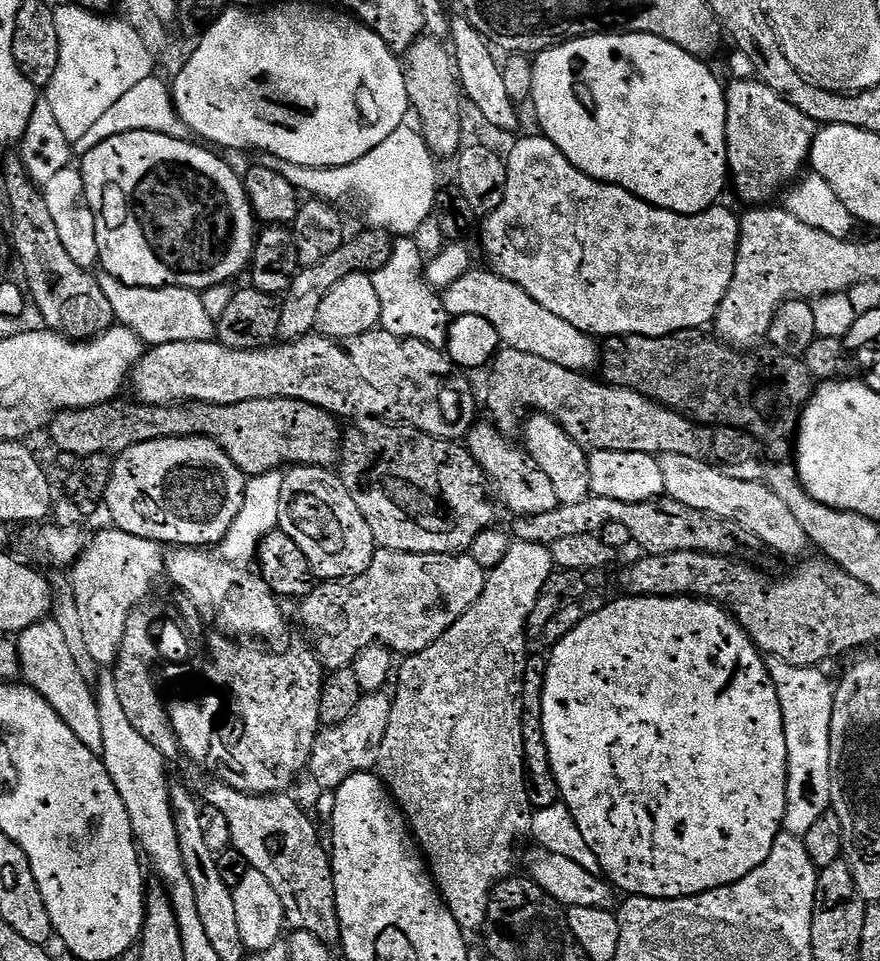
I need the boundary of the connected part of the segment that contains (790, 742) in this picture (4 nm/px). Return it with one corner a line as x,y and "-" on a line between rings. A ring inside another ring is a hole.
777,656
767,661
768,673
772,676
778,700
782,706
784,729
786,730
786,748
788,750
788,790
786,792
786,814
784,815
783,831
792,836
804,837
806,830
822,818
832,807
832,795
830,794
830,726
834,714
834,691
833,681
828,681
820,673
819,667
794,666

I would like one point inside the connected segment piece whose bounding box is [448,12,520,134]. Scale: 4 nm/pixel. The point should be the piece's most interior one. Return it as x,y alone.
482,81

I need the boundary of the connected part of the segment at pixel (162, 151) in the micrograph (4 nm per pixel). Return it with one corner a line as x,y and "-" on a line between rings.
135,131
118,134
117,137
106,139
101,145
94,146
89,153
79,161
78,167
84,179
84,193
88,199
90,210
96,219
96,229
98,230
98,244
100,250
99,267
105,273
122,282
131,288
167,288
173,283
172,280
179,272
185,272
192,276
191,283
197,289
203,290
210,286
218,286
235,281
235,276
240,276
249,271
250,265
256,254
258,243
258,217
254,211
251,196
244,186
241,173
235,172
226,161
220,156
215,156
212,152
207,152
204,148
199,148
196,144
191,144
188,140
179,140
179,135
168,135
152,131

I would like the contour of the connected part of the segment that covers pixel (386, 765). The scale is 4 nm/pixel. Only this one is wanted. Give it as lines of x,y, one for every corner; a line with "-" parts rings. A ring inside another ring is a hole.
529,540
509,543
506,558
502,558
502,562
498,562
498,566
487,573
484,589
474,606
470,606
470,610
466,610
466,614
462,614
462,618
458,618
458,622
454,622
454,626
450,626
450,630
446,630
446,634
442,634
438,642
426,646
426,650
411,653
401,668
399,665
398,675
394,680
396,692
394,691
390,726
386,730
386,738
382,738
378,772
385,785
390,786
392,798
399,804
400,811
408,817
412,835
423,851
432,879
436,881
445,904
468,934
472,934
475,928
483,929
489,923
492,891
501,880
507,880
513,875
515,869
512,867
516,864
516,839
524,835
527,837
532,830
534,809
528,797
528,773
524,766
524,671
530,655
528,619
553,575
552,553
545,545
532,544

